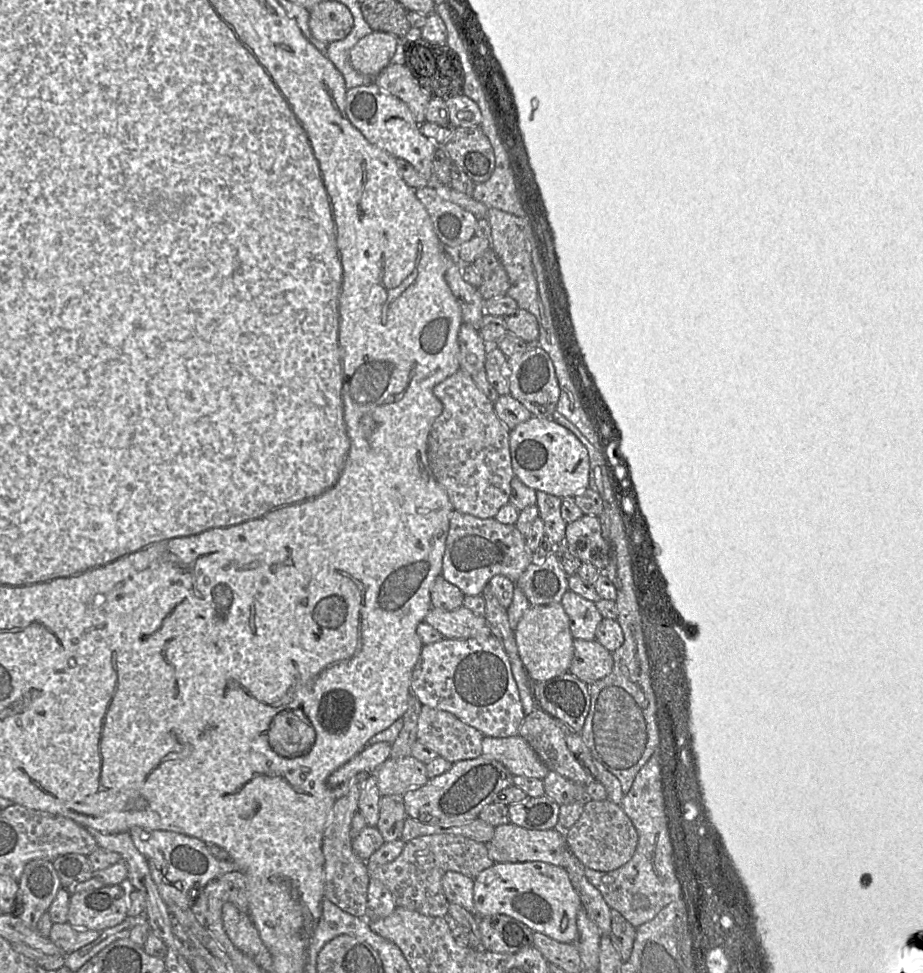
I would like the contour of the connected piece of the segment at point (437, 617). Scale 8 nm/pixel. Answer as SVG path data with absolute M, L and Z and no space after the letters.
M463 605L451 611L432 607L424 622L438 630L444 638L477 638L492 635L485 617Z

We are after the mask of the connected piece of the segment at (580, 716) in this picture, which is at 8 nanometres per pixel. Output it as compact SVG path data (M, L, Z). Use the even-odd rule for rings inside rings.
M570 672L549 680L533 682L532 694L537 706L580 733L589 711L588 684Z

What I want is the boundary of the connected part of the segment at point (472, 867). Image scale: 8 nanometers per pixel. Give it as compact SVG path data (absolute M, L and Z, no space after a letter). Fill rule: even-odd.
M434 834L414 838L406 842L401 854L392 862L383 865L367 865L371 878L381 881L392 893L397 907L404 907L431 917L448 917L449 902L441 884L443 875L448 871L459 872L473 880L485 869L494 864L486 843L453 834Z

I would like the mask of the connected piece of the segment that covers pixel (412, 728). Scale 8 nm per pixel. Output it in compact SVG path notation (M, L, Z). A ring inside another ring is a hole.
M415 694L409 696L407 710L402 716L403 727L392 743L392 758L411 756L412 746L417 741L418 719L422 704Z

